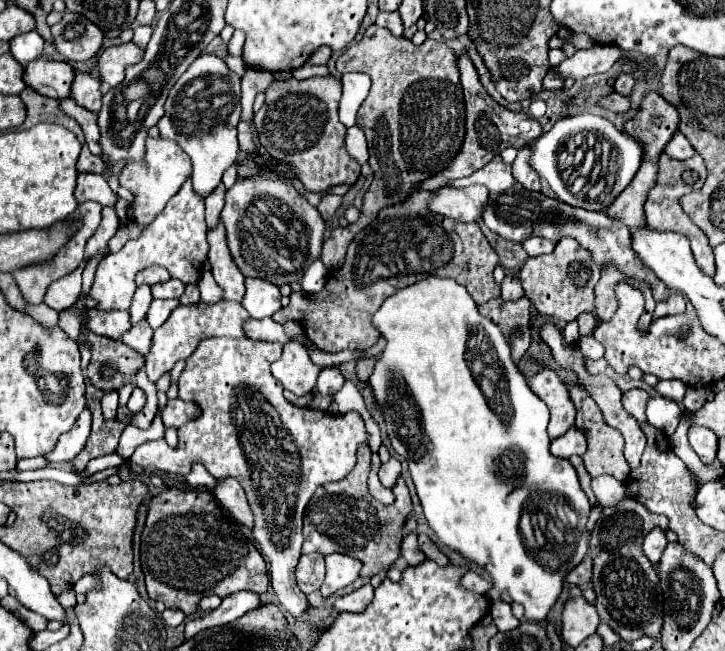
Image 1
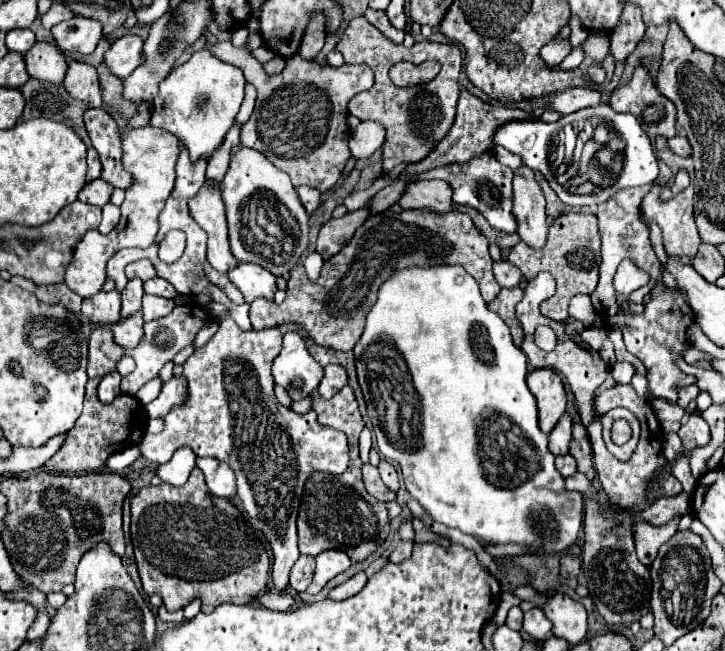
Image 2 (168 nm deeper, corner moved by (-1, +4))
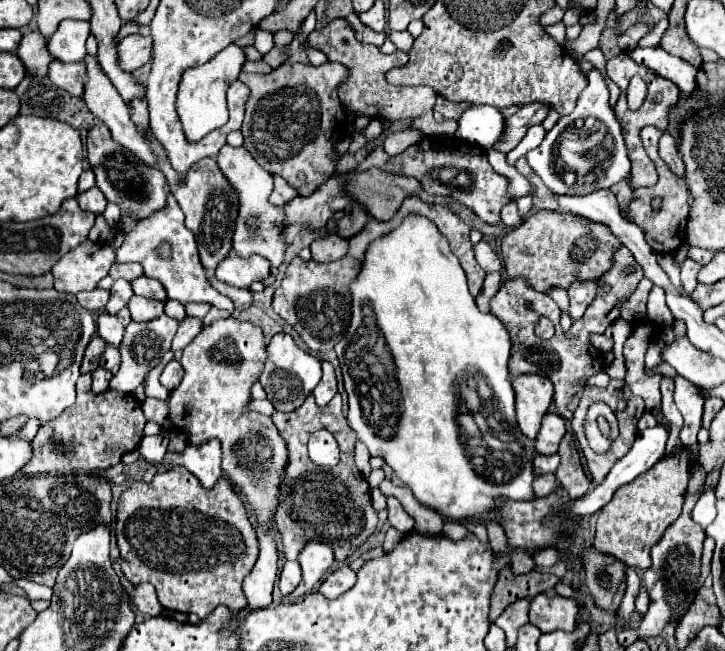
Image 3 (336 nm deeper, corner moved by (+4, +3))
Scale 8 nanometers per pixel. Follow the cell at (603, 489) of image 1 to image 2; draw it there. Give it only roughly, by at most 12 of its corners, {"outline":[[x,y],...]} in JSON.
{"outline":[[584,474],[566,478],[564,488],[588,494],[592,490]]}

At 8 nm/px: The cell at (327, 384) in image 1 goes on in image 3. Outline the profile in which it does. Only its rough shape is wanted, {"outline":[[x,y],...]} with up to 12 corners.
{"outline":[[323,361],[323,377],[313,389],[319,407],[337,395],[331,363]]}

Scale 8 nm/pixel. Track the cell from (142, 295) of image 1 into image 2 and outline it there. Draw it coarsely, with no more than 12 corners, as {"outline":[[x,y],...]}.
{"outline":[[138,278],[128,280],[120,316],[140,310],[144,290]]}

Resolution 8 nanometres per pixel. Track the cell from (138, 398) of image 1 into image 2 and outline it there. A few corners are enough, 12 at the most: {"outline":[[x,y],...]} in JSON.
{"outline":[[156,376],[136,394],[146,406],[160,394],[162,380]]}

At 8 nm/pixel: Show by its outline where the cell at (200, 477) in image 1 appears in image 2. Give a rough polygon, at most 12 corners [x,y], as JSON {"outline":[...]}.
{"outline":[[190,448],[158,466],[156,476],[172,486],[186,484],[196,466]]}

